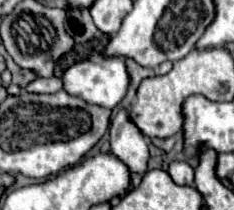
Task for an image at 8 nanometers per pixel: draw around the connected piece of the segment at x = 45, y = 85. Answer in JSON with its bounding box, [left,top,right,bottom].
[27,77,63,93]

